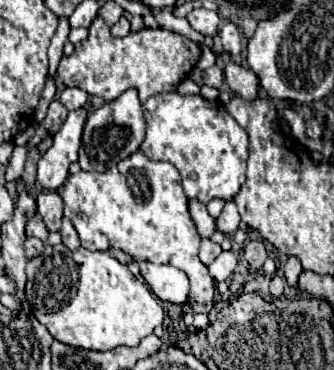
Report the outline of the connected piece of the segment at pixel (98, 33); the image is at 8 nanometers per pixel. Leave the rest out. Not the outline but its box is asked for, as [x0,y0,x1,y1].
[58,18,200,102]

